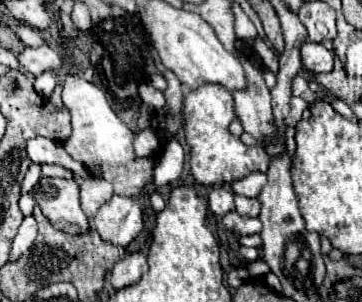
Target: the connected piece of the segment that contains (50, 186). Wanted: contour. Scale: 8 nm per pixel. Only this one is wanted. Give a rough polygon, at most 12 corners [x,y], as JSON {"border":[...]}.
{"border":[[41,178],[35,200],[65,234],[87,234],[79,184]]}

